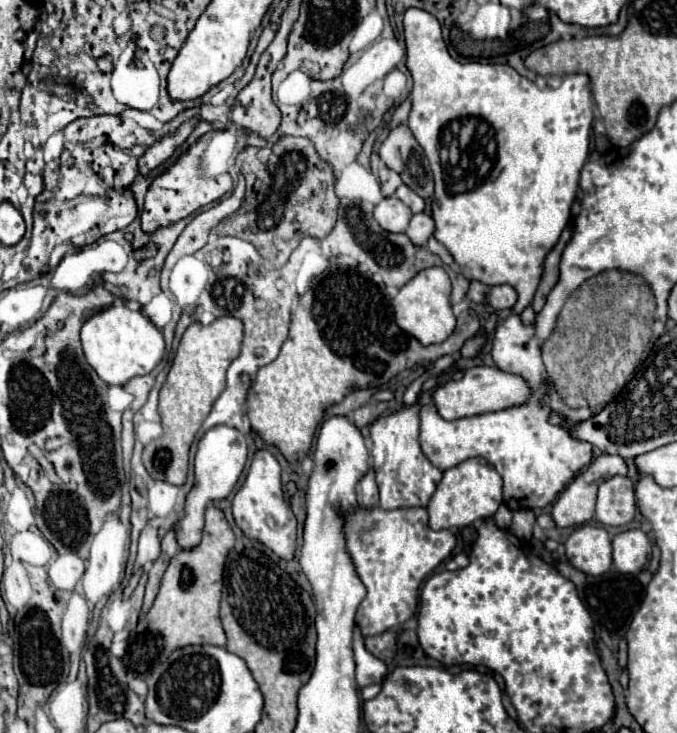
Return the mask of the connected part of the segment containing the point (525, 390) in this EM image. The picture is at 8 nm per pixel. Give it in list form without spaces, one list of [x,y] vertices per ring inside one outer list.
[[[487,365],[471,367],[465,371],[465,375],[459,381],[451,379],[433,391],[433,403],[439,411],[439,415],[449,421],[507,409],[507,407],[523,403],[527,397],[529,397],[529,387],[519,375],[511,375],[497,367],[487,367]]]

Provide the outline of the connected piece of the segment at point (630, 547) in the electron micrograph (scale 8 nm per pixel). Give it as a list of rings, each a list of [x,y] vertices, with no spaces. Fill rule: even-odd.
[[[629,529],[613,537],[613,567],[619,573],[639,573],[651,553],[651,541],[641,529]]]

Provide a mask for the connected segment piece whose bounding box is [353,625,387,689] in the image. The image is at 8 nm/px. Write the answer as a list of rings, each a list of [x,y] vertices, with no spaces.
[[[359,625],[355,627],[355,639],[353,639],[353,653],[355,653],[355,663],[357,663],[357,687],[363,689],[367,685],[373,685],[373,683],[381,683],[385,673],[387,673],[387,667],[383,661],[371,657],[371,653],[363,647],[363,633],[359,629]]]

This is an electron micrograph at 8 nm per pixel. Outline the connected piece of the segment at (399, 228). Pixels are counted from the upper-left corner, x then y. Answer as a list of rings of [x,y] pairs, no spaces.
[[[385,197],[377,207],[375,207],[375,219],[379,225],[391,233],[403,233],[409,225],[409,219],[413,217],[411,209],[403,205],[397,197]]]

